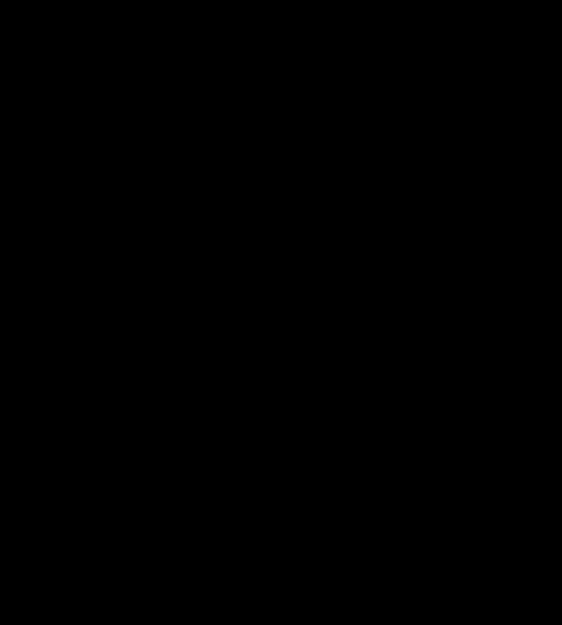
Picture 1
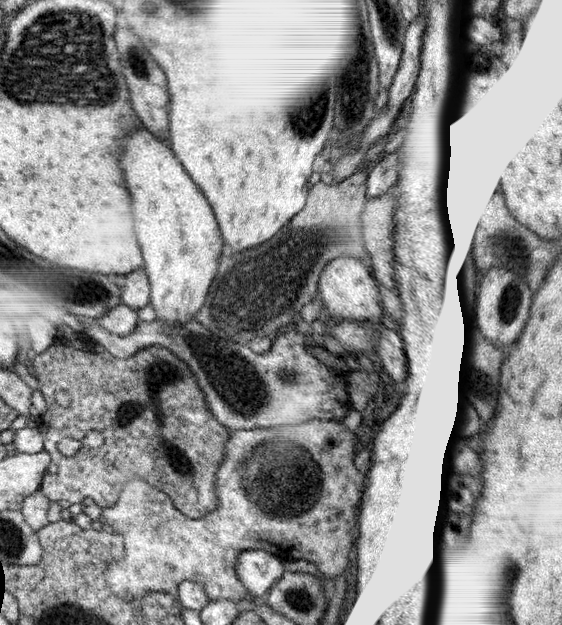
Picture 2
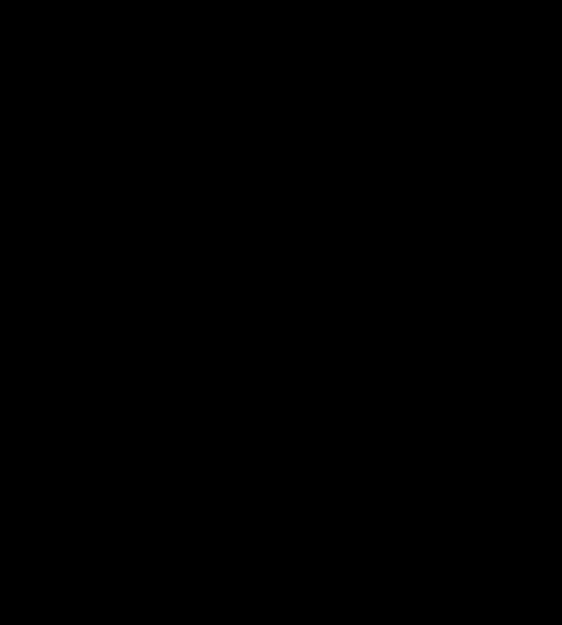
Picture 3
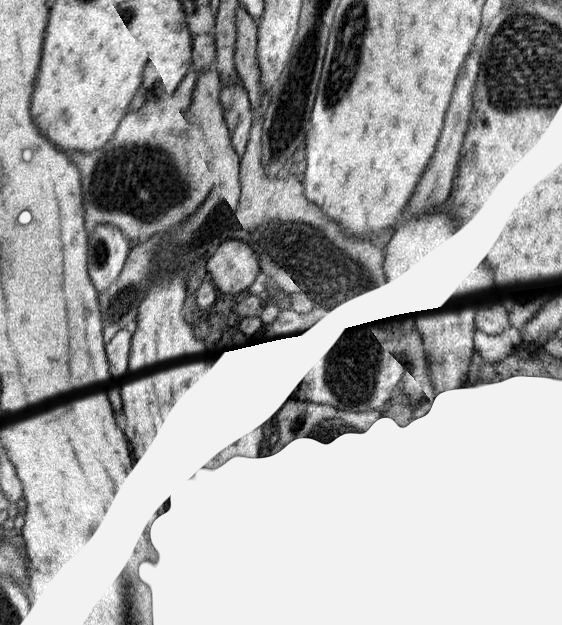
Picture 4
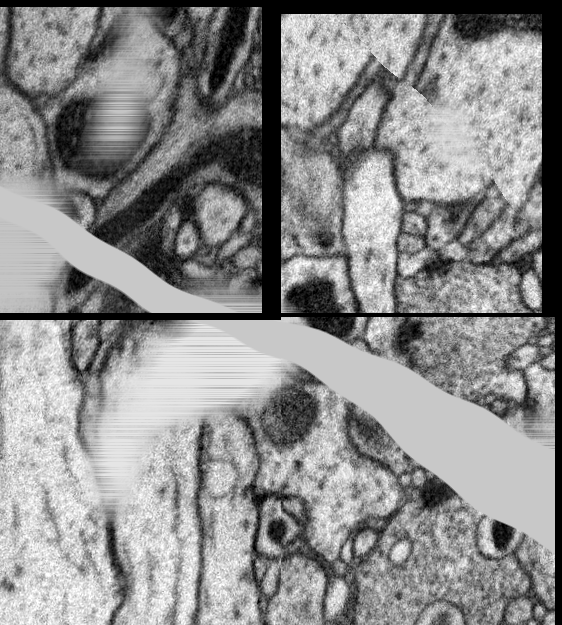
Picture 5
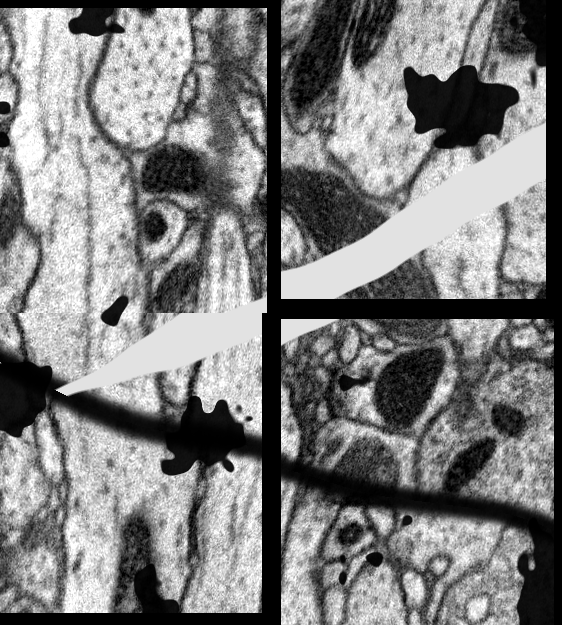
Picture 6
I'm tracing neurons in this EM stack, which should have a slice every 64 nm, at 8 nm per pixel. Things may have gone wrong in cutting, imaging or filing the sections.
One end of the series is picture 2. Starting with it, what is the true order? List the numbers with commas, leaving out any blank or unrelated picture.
2, 6, 4, 5

